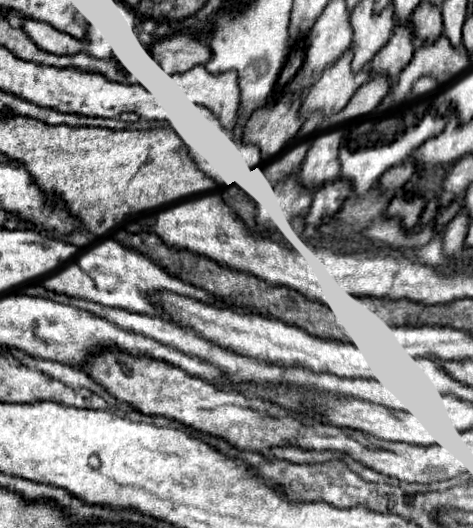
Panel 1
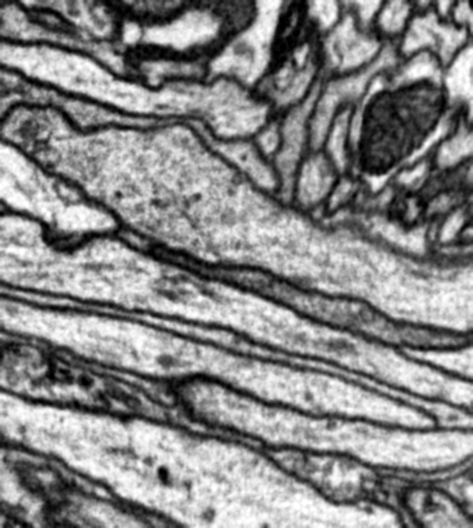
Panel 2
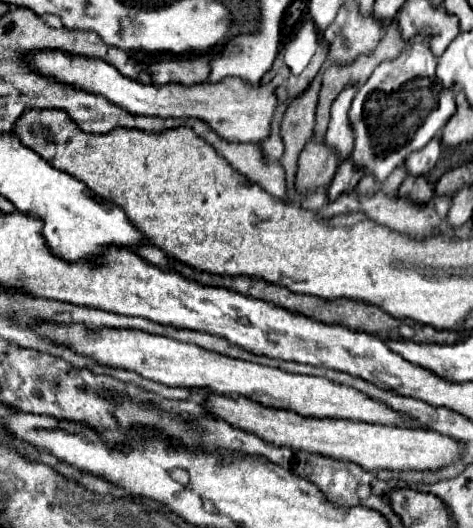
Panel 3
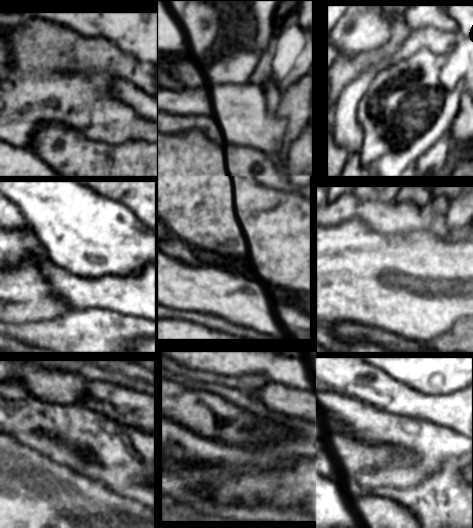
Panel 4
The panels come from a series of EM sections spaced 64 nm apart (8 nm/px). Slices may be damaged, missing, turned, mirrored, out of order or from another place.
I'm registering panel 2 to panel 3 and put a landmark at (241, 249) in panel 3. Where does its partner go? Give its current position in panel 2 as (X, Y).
(244, 243)

